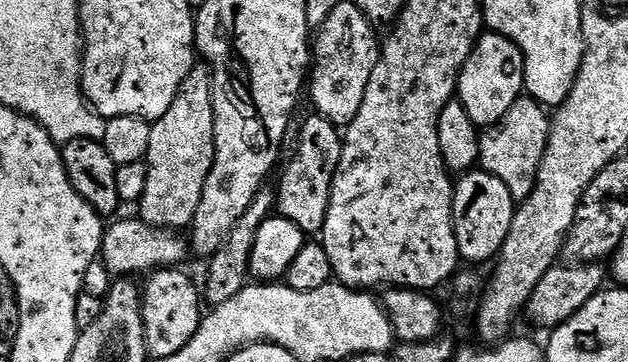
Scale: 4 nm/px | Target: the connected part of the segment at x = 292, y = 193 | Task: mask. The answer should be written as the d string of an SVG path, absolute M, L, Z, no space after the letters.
M310 114L298 132L298 149L276 183L276 212L285 220L296 222L296 226L300 226L304 233L318 234L322 231L343 143L343 133L336 125L317 114Z

